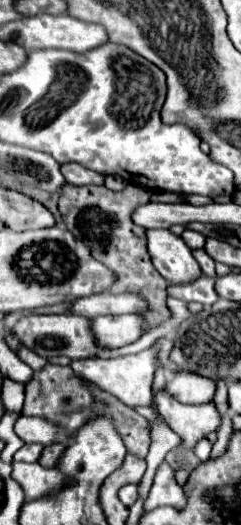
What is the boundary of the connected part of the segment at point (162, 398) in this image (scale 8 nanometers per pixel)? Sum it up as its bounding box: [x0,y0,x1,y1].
[155,388,219,450]

